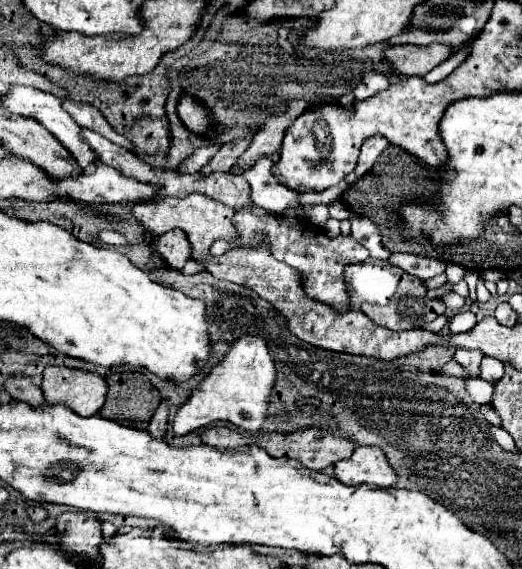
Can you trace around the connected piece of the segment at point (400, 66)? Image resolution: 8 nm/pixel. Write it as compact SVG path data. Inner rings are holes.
M403 44L393 46L387 50L387 60L391 62L393 70L397 74L405 76L425 76L431 72L437 64L447 60L455 48L447 44L429 44L429 46L415 46L415 44Z

